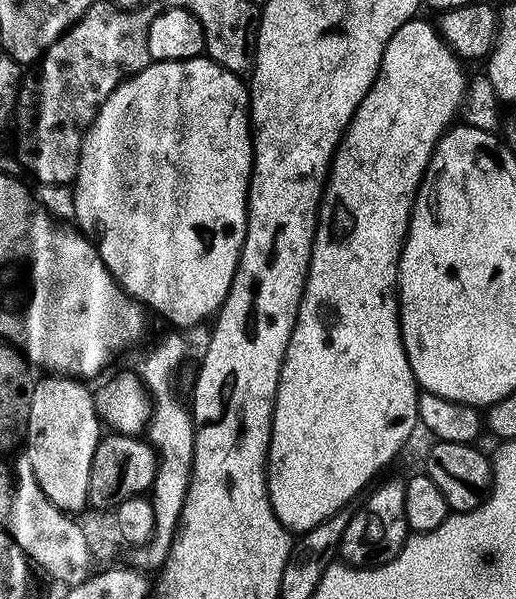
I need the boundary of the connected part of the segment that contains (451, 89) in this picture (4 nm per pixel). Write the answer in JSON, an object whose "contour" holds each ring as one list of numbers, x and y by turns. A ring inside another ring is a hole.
{"contour":[[415,16,405,22,400,28,396,28,396,32,392,36,392,40,388,40,388,44,384,48,384,56,380,60,380,68,378,69,378,75,374,83,370,85,370,90,364,96,364,100,358,106,358,110,354,114,354,118,350,121,350,126,346,130,345,134,342,135,342,142,338,145,338,151,335,152,334,157,330,164,330,176,326,179,326,189,322,196,322,205,318,212,318,227,314,230,314,243,312,244,312,252,310,253,310,271,306,274,306,287,302,293,302,299,300,300,300,308,298,309,298,315,296,316,296,324,294,325,294,331,290,337,290,343,286,349,286,355,282,361,282,371,280,372,280,380,278,381,278,391,274,397,274,415,272,416,272,428,270,429,270,447,268,448,268,456,266,457,266,487,268,488,268,496,270,497,270,503,272,508,276,512,276,516,280,520,280,524,286,527,291,532,301,532,304,530,311,530,316,528,316,524,328,521,337,510,342,506,349,506,355,500,354,497,397,456,402,450,402,445,410,438,410,433,415,429,419,429,420,423,418,421,418,396,420,393,420,387,414,378,412,368,408,364,408,356,406,355,406,349,402,343,402,323,398,317,398,265,400,264,400,256,402,255,402,249,406,243,406,234,410,231,410,217,414,214,414,200,418,197,418,190,422,186,422,177,426,175,426,169,430,163,430,158,434,155,435,148,438,147,438,142,442,139,442,135,450,129,451,126,455,125,457,116,460,114,460,107,463,105,464,95,467,89,468,74,462,71,463,63,460,61,457,54,453,54,449,46,447,46,442,35,438,33,435,23,433,21,425,22,422,16]]}

